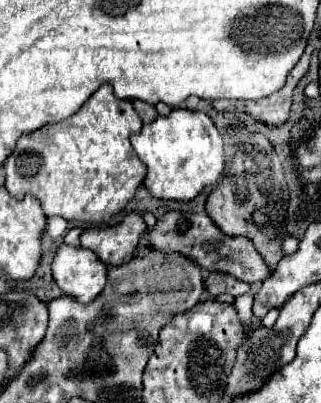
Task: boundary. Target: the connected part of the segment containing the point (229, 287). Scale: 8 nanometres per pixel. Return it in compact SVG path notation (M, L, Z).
M210 272L210 276L206 278L206 288L212 296L224 294L224 292L232 296L240 296L246 290L250 290L246 282L238 282L232 274L222 274L222 272Z

